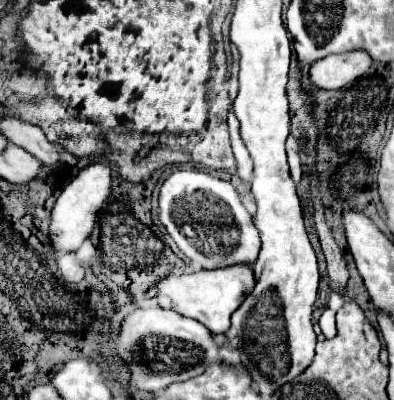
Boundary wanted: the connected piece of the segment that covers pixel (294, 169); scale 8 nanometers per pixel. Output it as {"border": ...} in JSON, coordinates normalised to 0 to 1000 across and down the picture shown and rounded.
{"border":[[[728,375],[728,400],[734,420],[739,420],[739,450],[749,455],[749,460],[759,460],[759,450],[764,450],[764,400],[759,400],[759,385],[754,385],[754,375]]]}

